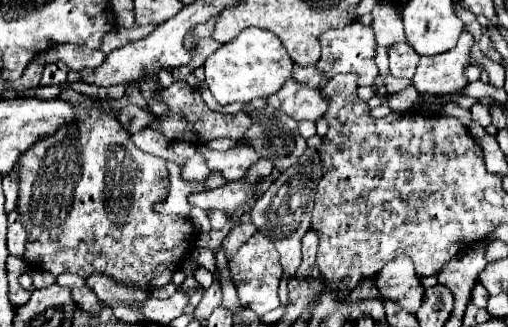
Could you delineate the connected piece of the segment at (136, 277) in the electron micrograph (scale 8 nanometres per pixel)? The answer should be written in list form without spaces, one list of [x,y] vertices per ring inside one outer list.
[[[99,100],[99,104],[91,108],[73,106],[73,112],[77,112],[77,124],[59,128],[53,136],[39,140],[19,160],[17,208],[27,230],[27,262],[53,276],[73,272],[85,278],[91,272],[107,272],[117,282],[133,284],[143,290],[171,282],[173,272],[191,256],[197,232],[193,222],[185,216],[155,212],[155,204],[163,202],[169,194],[165,160],[141,152],[133,144],[131,134],[125,132],[115,116],[117,110],[113,110],[107,100]]]

